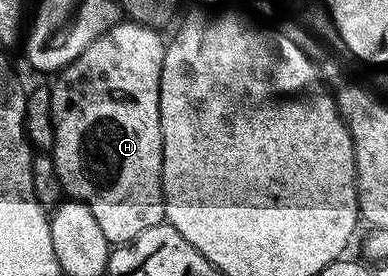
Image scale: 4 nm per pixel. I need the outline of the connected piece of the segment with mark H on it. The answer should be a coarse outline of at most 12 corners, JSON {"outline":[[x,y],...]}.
{"outline":[[110,26],[51,86],[55,171],[112,244],[164,225],[165,38]]}

